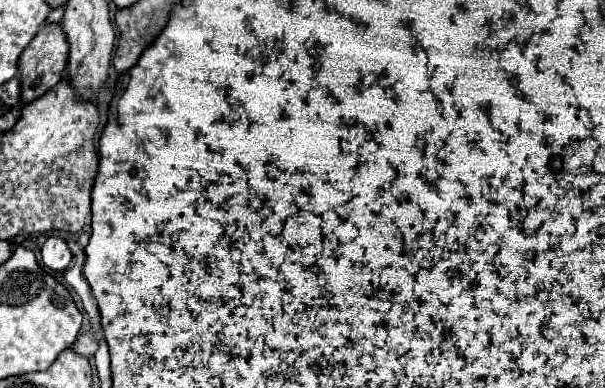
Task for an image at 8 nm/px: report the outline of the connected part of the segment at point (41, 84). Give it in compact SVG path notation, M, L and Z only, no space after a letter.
M44 24L38 30L38 34L34 36L34 40L20 54L20 66L18 66L20 88L22 88L20 102L28 104L28 102L44 96L52 86L56 86L62 80L66 62L68 62L68 42L62 32L62 26L60 24Z

